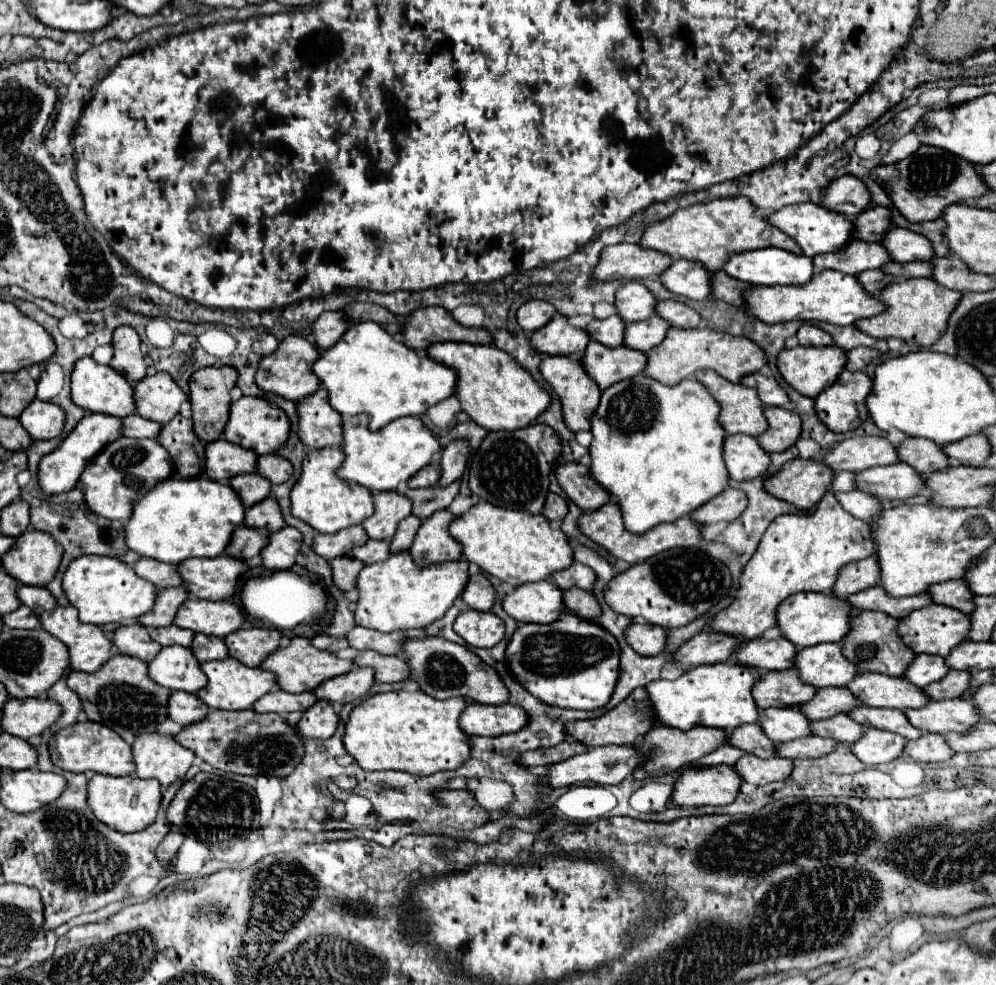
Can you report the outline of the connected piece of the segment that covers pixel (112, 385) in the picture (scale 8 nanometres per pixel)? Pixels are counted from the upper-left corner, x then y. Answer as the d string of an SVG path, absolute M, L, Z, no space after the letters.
M83 357L75 363L73 373L71 373L71 401L93 413L105 413L113 417L125 417L135 411L135 401L133 401L133 385L123 379L117 371L113 371L109 365L95 363L91 357Z

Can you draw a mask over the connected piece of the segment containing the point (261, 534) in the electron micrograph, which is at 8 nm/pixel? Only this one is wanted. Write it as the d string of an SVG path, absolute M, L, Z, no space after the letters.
M237 527L237 531L233 531L233 539L229 541L229 547L225 547L225 553L229 557L249 561L251 557L261 553L265 543L267 543L265 531L257 531L257 529L249 529L249 527Z

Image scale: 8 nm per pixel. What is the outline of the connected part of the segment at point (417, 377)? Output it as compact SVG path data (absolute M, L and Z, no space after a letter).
M353 323L345 331L345 335L327 351L319 355L313 363L313 373L321 381L321 385L329 393L329 405L341 415L359 415L367 413L371 417L369 431L379 431L385 423L405 415L423 415L431 405L453 395L455 387L455 371L429 359L425 353L417 353L409 349L405 343L393 339L385 333L377 323Z

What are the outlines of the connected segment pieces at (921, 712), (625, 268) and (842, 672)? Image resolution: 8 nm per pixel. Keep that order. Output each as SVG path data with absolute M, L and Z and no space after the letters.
M969 699L929 701L921 709L905 709L905 717L923 733L937 735L947 735L951 731L965 733L979 721L977 709L971 705Z
M629 243L609 245L599 255L593 279L599 283L615 279L649 279L649 277L655 279L669 265L671 257L659 251L643 249L639 245L629 245Z
M821 643L799 649L793 669L797 669L803 683L817 689L845 687L855 677L855 667L843 657L839 643Z

